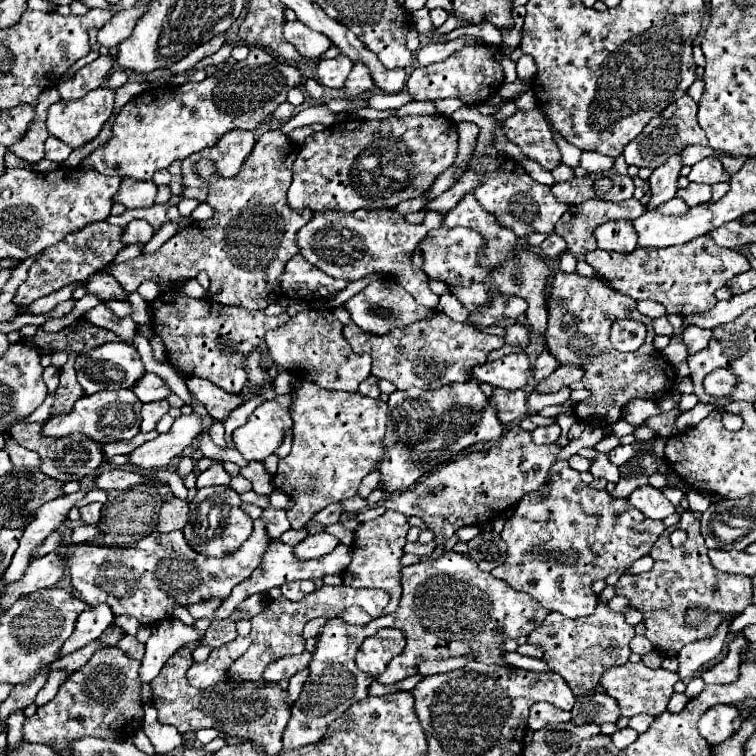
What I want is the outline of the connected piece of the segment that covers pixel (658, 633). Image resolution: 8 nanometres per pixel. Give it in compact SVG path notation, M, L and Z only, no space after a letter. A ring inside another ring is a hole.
M685 511L677 525L667 527L663 531L663 535L657 539L657 543L653 545L649 555L655 559L653 569L649 573L641 573L641 575L631 575L631 573L621 575L615 589L617 589L617 595L623 595L629 599L629 605L643 611L645 637L665 657L675 657L681 651L681 647L685 647L687 643L693 643L699 639L709 639L709 635L713 635L717 631L717 627L719 627L719 623L723 623L723 619L727 619L727 623L731 623L739 613L745 611L745 607L753 599L751 577L721 573L709 563L705 539L701 535L701 525L693 517L691 511ZM675 529L685 529L689 535L689 539L681 547L673 547L669 543L669 535ZM693 605L705 605L709 611L705 623L697 629L685 627L685 623L683 623L685 609L693 607Z

